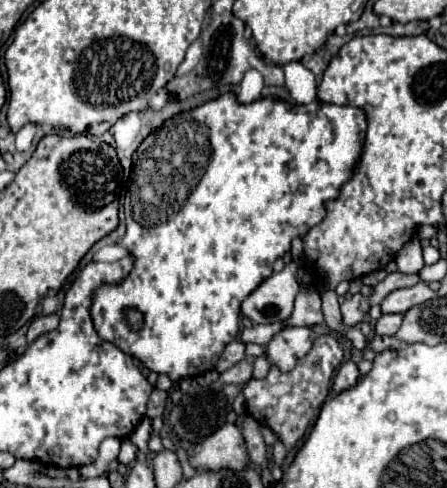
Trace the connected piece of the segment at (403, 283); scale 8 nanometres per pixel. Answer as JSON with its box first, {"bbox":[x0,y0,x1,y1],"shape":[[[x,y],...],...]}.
{"bbox":[377,272,421,304],"shape":[[[399,272],[390,273],[387,277],[377,284],[378,289],[378,304],[393,290],[399,290],[399,288],[405,288],[415,286],[417,282],[421,280],[420,276],[413,274],[413,276],[405,276],[405,274],[399,274]]]}

